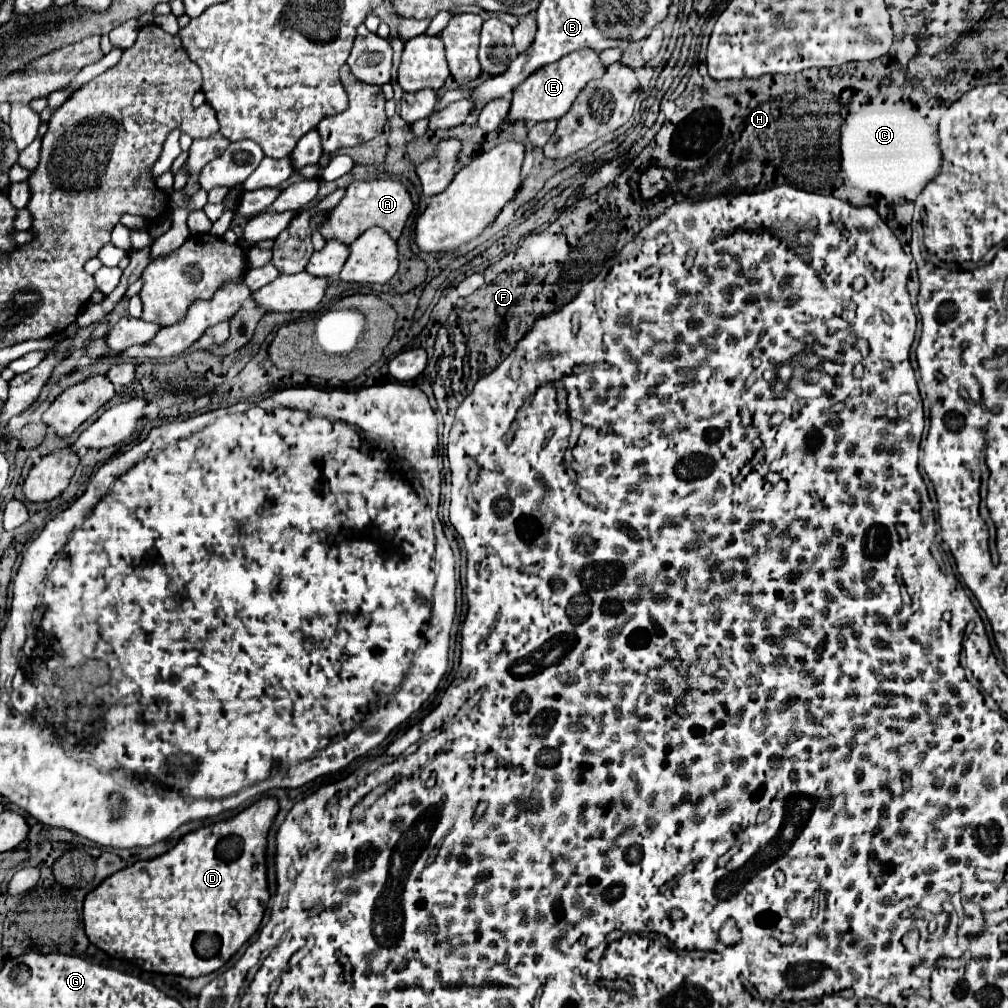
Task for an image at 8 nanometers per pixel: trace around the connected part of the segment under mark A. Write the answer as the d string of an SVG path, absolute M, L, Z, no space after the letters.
M363 180L363 182L351 182L347 186L347 192L343 196L343 200L327 212L327 220L323 224L319 224L319 234L331 242L343 242L343 244L351 244L359 234L363 234L367 228L371 226L381 226L383 230L387 230L387 234L397 240L409 214L413 210L413 202L409 192L405 190L405 186L397 180Z

